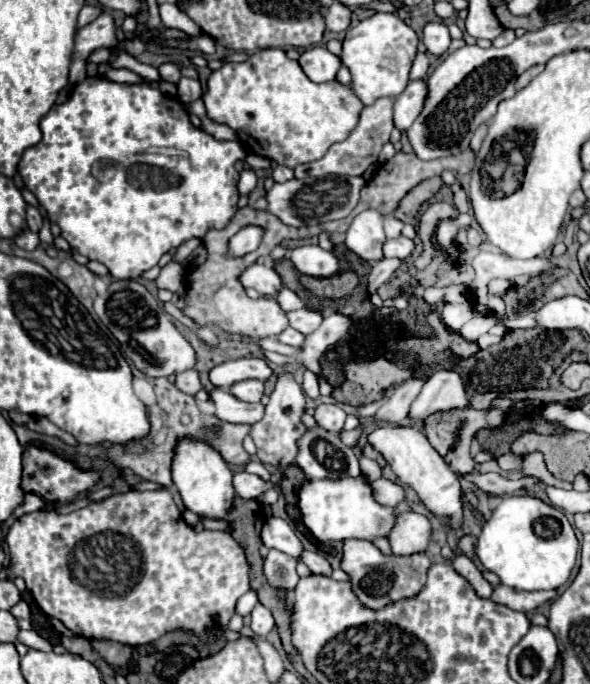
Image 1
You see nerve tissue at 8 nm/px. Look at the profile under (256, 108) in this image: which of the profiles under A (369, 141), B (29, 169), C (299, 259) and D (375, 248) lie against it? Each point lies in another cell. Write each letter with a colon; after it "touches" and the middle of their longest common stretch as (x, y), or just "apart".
A: touches (333, 144)
B: touches (242, 146)
C: apart
D: apart

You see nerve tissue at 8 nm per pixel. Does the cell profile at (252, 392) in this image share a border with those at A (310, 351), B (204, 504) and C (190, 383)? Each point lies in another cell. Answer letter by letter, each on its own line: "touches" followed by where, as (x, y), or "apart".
A: apart
B: apart
C: apart

